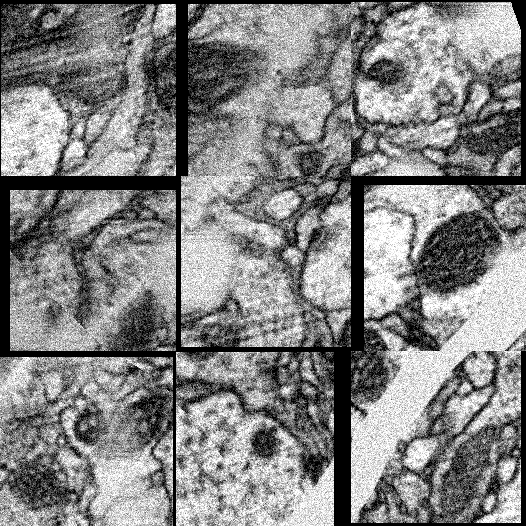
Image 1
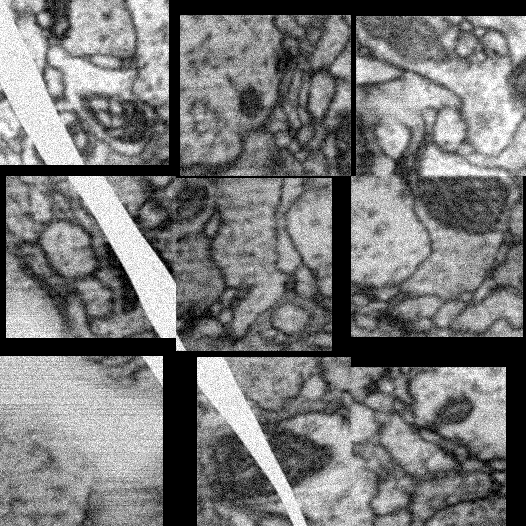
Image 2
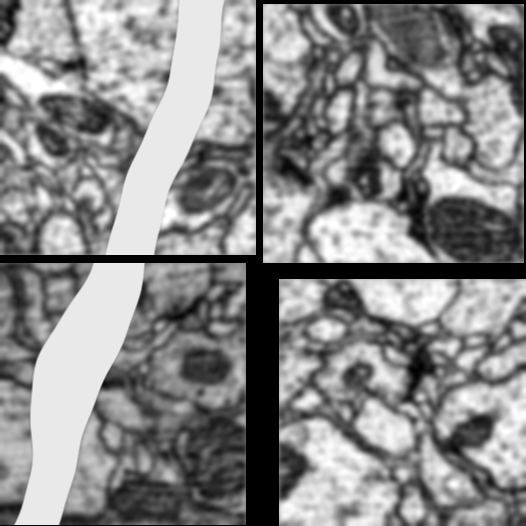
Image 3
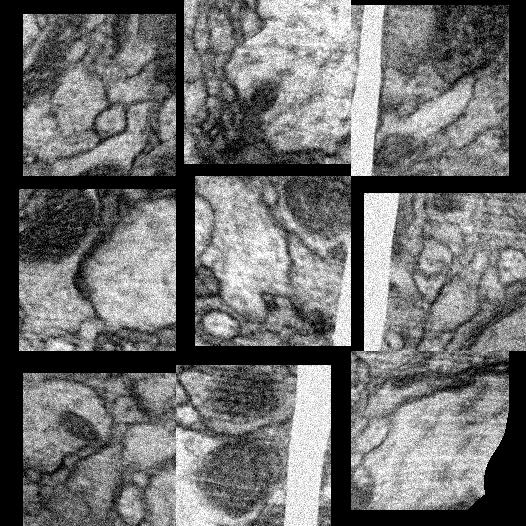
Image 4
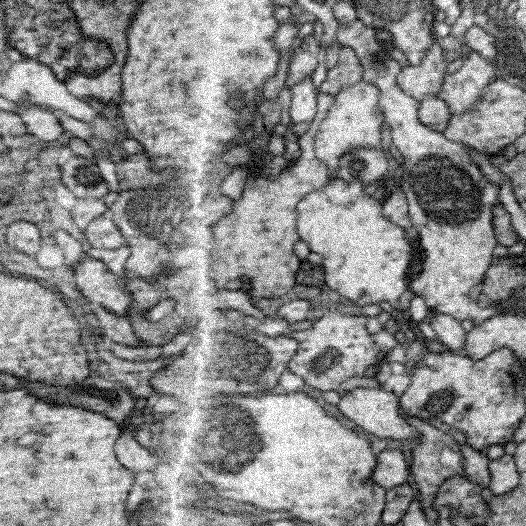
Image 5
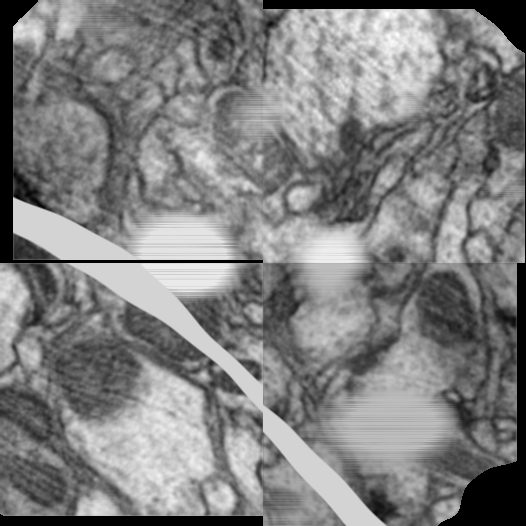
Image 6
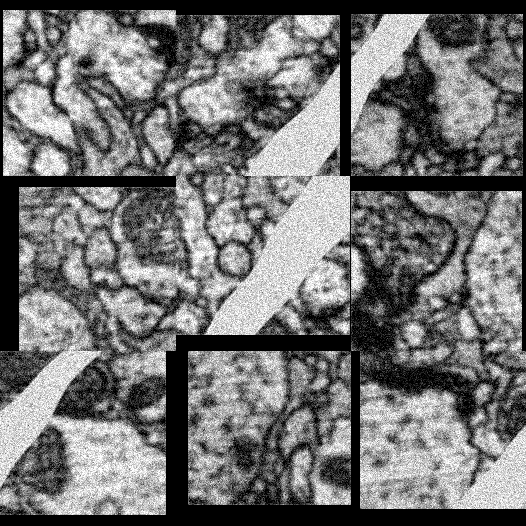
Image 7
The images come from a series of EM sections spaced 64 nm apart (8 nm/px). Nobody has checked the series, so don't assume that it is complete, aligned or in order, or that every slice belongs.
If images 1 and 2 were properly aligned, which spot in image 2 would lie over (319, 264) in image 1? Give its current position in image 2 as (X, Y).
(313, 241)

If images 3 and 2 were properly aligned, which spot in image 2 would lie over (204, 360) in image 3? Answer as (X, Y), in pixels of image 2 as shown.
(261, 365)

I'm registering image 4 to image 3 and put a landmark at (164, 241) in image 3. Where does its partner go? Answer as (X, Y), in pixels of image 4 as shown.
(394, 293)

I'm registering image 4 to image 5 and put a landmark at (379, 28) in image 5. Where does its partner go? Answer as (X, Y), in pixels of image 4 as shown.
(168, 42)

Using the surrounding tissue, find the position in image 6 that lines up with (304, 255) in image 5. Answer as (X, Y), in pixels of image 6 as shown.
(290, 287)

